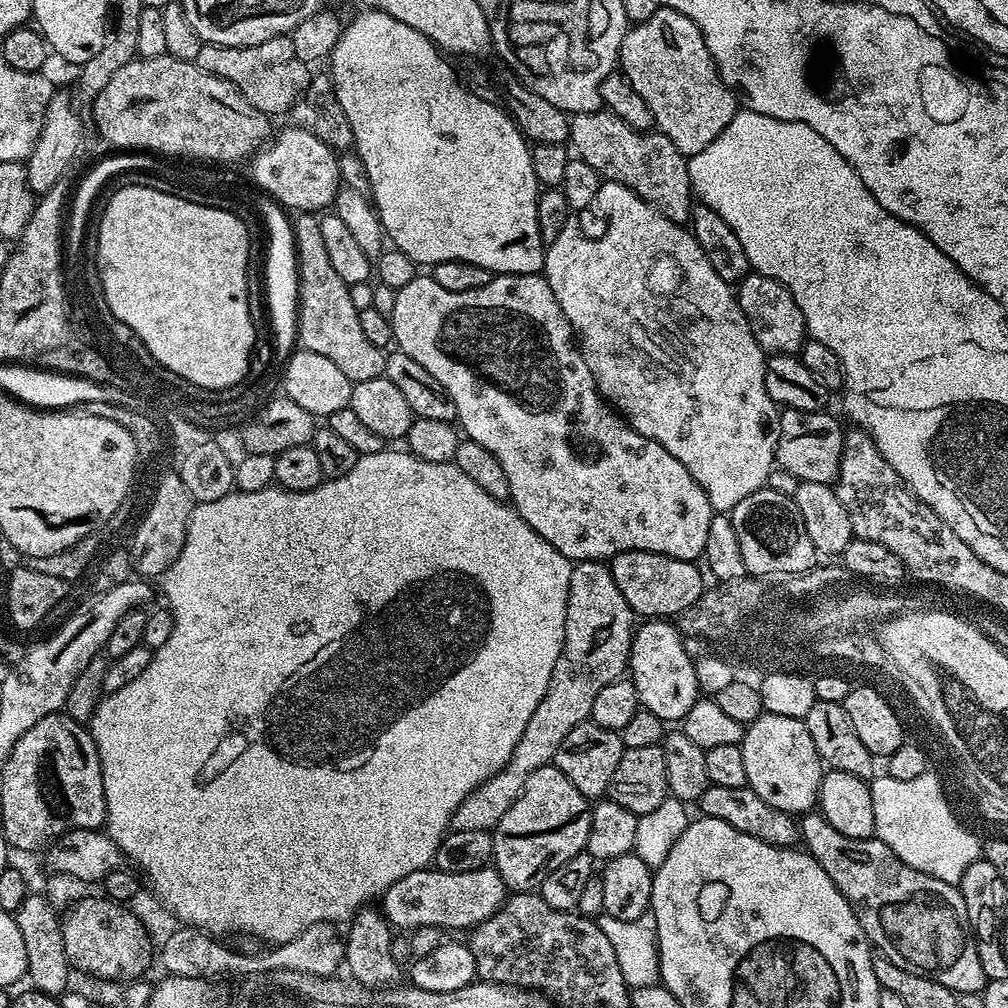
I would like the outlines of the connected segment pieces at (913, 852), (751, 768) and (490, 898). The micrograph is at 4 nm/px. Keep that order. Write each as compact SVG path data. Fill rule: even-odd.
M881 774L871 781L876 836L914 870L922 870L947 884L959 885L966 866L981 859L982 844L954 818L945 789L944 792L940 789L939 778L932 775L925 774L910 778L910 782L902 782Z
M765 712L753 724L747 725L744 738L739 743L742 758L746 762L747 787L762 798L762 802L770 802L783 812L807 814L817 807L820 799L820 783L824 781L825 765L820 759L818 750L814 750L814 738L810 738L810 730L806 730L803 719L786 718L782 714Z
M429 866L419 868L414 874L406 874L406 878L398 878L394 886L386 889L382 897L382 911L385 920L396 930L422 926L471 930L493 916L505 899L506 889L495 867L479 868L473 872L442 872L435 866Z

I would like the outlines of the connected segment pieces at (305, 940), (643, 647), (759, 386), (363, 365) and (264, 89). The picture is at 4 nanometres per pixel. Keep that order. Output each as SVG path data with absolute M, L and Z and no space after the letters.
M315 923L313 926L307 927L291 944L279 944L276 947L266 952L256 953L254 955L246 955L238 952L234 948L224 946L222 943L216 941L213 935L196 929L191 926L180 926L174 932L173 937L169 941L160 946L162 952L162 964L168 974L180 975L188 978L203 978L211 979L212 976L218 974L240 974L242 978L254 976L256 974L266 974L270 972L288 972L290 974L312 973L315 976L331 977L336 974L338 966L343 963L344 958L344 940L335 929L337 928L333 923Z
M648 618L641 624L635 629L630 657L630 679L638 690L640 706L650 714L658 714L662 721L683 721L698 699L696 666L684 649L685 637L675 623L664 618Z
M604 180L601 183L595 207L601 208L608 215L608 229L601 236L584 236L583 230L576 222L569 222L562 230L562 234L558 234L558 238L554 238L554 242L547 245L542 275L547 280L550 290L554 290L554 298L558 298L558 306L562 306L562 314L566 314L570 322L580 353L584 355L586 366L595 378L601 396L613 409L622 413L633 430L658 442L667 452L674 454L674 458L678 458L678 462L682 462L686 470L690 470L694 482L702 486L713 513L731 513L732 508L738 506L738 502L742 502L742 498L750 498L750 494L754 494L769 483L768 475L771 474L772 468L774 469L780 422L778 405L770 398L770 394L766 394L764 385L766 354L760 349L750 330L750 322L740 309L733 285L722 282L722 278L714 274L710 258L702 254L702 246L698 246L695 236L685 225L670 222L670 218L666 218L655 206L647 204L637 192L613 180Z
M301 212L295 217L292 230L299 268L299 343L304 343L301 345L309 352L322 354L322 358L330 358L330 362L334 362L334 366L338 366L338 370L342 370L342 374L346 374L346 378L354 382L383 376L385 349L370 346L366 334L362 334L359 311L350 302L349 284L338 278L334 266L330 266L330 257L326 255L320 216Z
M275 36L258 46L235 48L234 46L218 46L205 44L198 50L198 58L194 61L203 72L230 82L258 110L262 110L270 118L276 118L288 112L303 97L308 89L310 79L309 65L294 54L294 46L288 36Z

